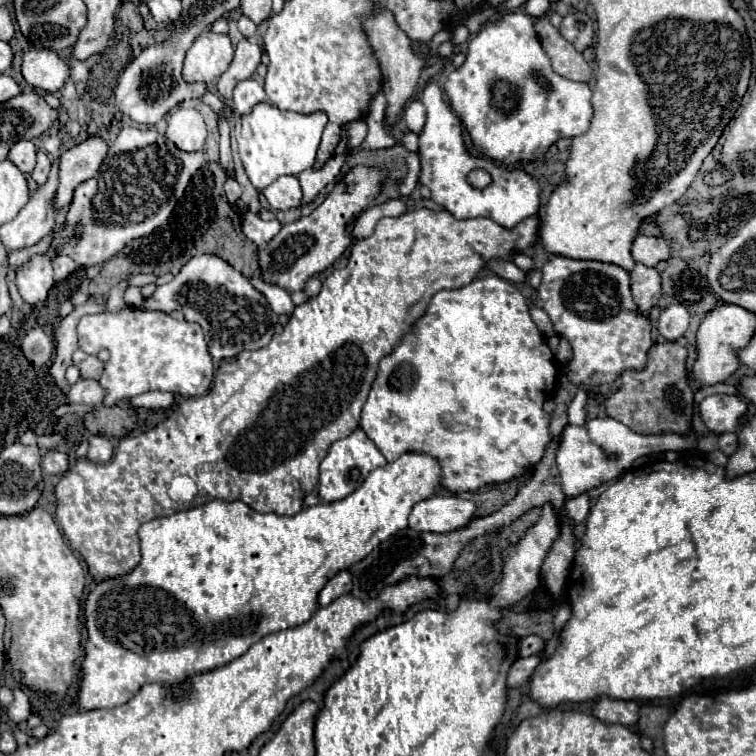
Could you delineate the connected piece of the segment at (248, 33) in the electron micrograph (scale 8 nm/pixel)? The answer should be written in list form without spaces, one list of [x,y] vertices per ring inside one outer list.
[[[241,16],[239,18],[239,32],[245,36],[245,38],[253,38],[257,34],[257,24],[253,24],[247,16]]]

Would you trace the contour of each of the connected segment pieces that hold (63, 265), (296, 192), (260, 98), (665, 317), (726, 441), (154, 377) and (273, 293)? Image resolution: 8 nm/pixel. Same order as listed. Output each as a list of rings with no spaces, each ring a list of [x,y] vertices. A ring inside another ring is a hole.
[[[57,256],[55,260],[53,260],[53,270],[55,270],[55,280],[59,282],[59,280],[63,280],[63,278],[67,278],[73,270],[75,270],[77,266],[75,266],[75,260],[71,260],[69,256]]]
[[[281,176],[271,186],[265,188],[265,198],[273,210],[287,212],[291,208],[299,208],[301,204],[301,184],[297,176]]]
[[[247,78],[243,82],[239,82],[233,90],[233,104],[235,104],[235,112],[237,114],[247,114],[251,112],[251,108],[259,102],[267,102],[265,90],[261,84],[257,84],[257,80]]]
[[[679,304],[665,308],[657,320],[659,334],[669,342],[675,342],[679,336],[683,336],[687,330],[687,324],[689,324],[689,312],[685,306],[679,306]]]
[[[727,432],[727,434],[721,434],[719,436],[719,450],[725,454],[725,456],[731,456],[737,448],[737,434],[735,432]]]
[[[127,306],[117,314],[85,314],[77,324],[79,348],[87,354],[97,354],[107,348],[111,358],[101,376],[101,386],[107,390],[103,404],[113,406],[119,400],[133,398],[149,390],[167,390],[181,396],[203,396],[213,380],[213,360],[207,352],[203,330],[195,322],[179,322],[165,312],[145,312]],[[175,334],[185,334],[181,344],[175,344]]]
[[[251,280],[251,284],[263,292],[269,300],[269,306],[275,314],[291,314],[291,310],[295,308],[295,304],[291,302],[291,296],[287,290],[279,288],[279,286],[271,286],[271,284],[265,284],[263,280]]]

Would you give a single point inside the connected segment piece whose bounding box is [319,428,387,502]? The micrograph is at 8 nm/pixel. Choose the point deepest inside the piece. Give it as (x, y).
(348, 462)

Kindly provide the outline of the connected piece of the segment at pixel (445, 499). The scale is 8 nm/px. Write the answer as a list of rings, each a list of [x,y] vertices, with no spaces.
[[[431,496],[413,506],[409,528],[419,532],[453,532],[471,522],[477,512],[473,500],[459,496]]]

